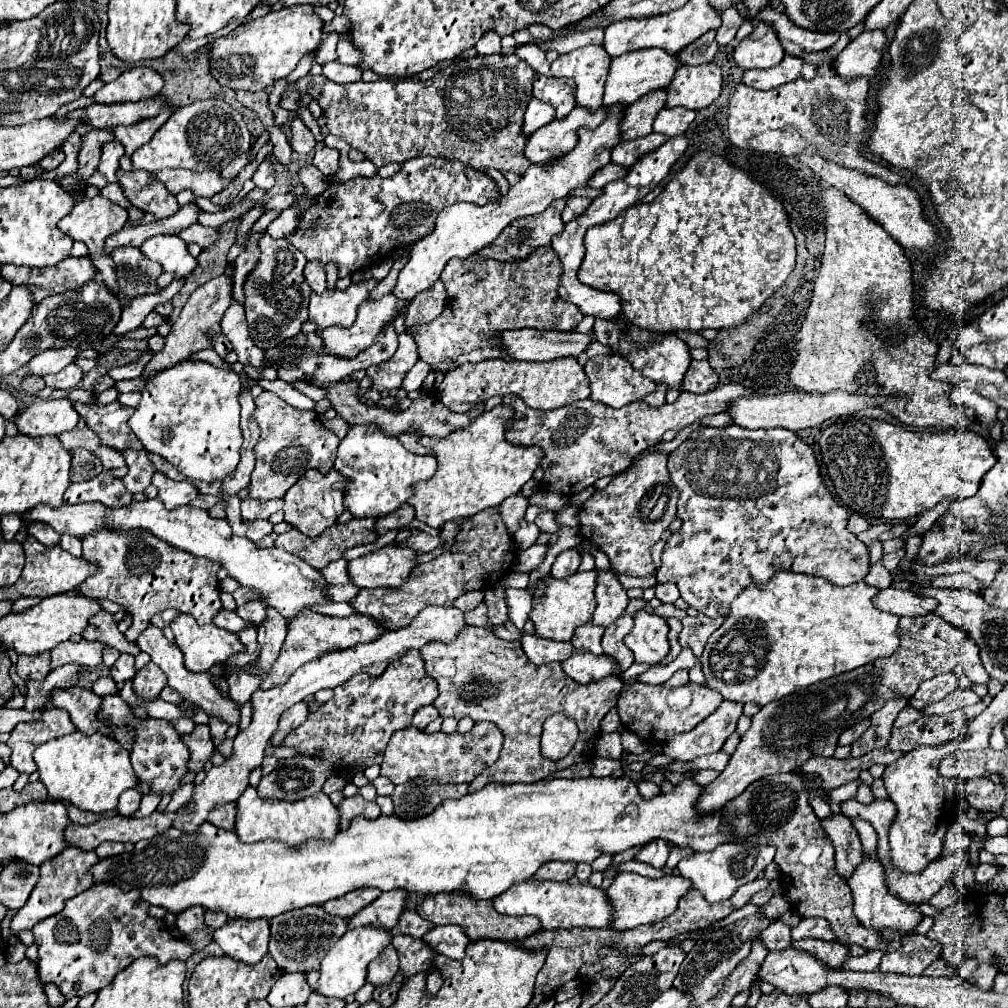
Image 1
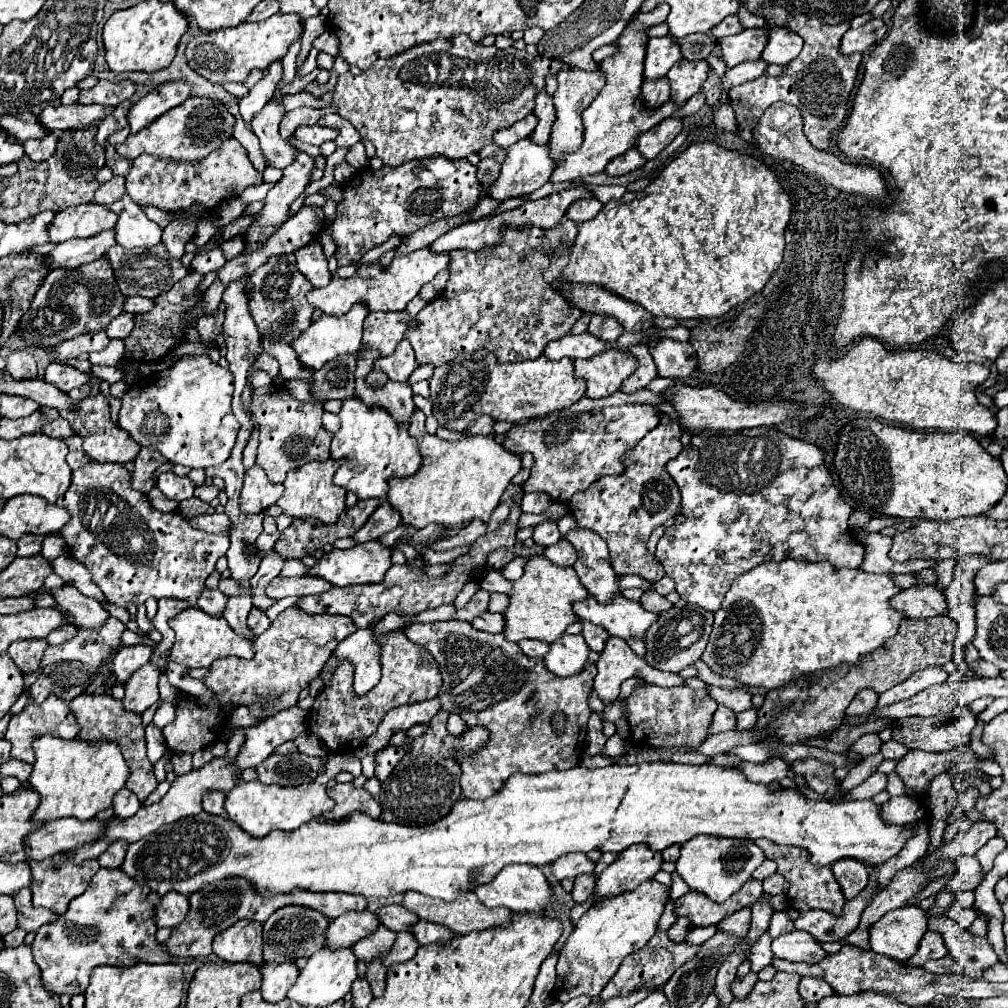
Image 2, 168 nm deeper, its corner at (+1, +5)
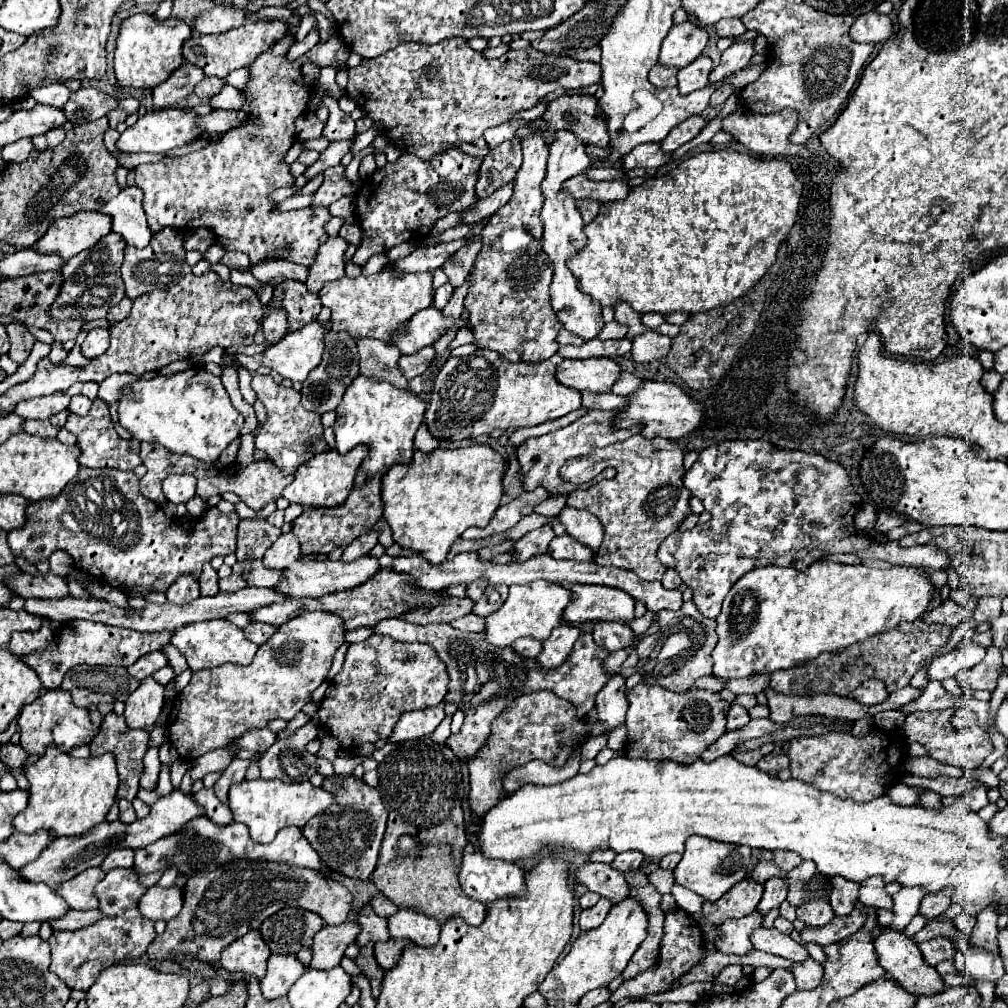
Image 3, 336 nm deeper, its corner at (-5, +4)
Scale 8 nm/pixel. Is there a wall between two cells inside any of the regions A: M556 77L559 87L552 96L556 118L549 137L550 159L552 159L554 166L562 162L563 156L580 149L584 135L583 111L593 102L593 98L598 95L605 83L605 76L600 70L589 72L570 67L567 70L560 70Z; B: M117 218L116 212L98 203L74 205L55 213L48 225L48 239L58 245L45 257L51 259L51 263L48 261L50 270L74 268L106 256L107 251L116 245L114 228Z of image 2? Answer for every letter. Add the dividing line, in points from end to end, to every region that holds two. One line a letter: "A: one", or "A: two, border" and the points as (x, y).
A: one
B: two, border (113, 228), (103, 230), (93, 236), (72, 238), (58, 244)

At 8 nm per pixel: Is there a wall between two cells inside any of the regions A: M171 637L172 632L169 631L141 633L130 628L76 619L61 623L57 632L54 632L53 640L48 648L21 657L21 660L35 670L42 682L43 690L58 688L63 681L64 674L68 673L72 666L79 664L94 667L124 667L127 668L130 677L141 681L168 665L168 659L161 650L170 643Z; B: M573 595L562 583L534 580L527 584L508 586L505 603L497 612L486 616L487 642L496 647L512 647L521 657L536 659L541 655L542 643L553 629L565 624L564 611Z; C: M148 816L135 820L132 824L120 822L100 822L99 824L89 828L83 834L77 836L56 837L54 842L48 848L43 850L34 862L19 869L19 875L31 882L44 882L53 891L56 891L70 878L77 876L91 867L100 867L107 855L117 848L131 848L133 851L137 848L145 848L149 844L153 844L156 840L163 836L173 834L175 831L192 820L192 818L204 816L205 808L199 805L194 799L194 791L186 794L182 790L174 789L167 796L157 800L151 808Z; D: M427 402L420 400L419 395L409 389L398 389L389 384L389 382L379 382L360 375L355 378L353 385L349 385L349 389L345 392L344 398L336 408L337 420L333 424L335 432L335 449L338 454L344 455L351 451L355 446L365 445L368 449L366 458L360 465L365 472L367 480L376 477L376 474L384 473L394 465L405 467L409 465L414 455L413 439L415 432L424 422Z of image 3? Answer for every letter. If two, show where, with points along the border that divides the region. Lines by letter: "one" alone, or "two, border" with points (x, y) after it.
A: two, border (160, 651), (153, 650), (141, 655), (127, 668)
B: two, border (541, 643), (533, 637), (525, 636), (519, 637), (512, 646)
C: one
D: one

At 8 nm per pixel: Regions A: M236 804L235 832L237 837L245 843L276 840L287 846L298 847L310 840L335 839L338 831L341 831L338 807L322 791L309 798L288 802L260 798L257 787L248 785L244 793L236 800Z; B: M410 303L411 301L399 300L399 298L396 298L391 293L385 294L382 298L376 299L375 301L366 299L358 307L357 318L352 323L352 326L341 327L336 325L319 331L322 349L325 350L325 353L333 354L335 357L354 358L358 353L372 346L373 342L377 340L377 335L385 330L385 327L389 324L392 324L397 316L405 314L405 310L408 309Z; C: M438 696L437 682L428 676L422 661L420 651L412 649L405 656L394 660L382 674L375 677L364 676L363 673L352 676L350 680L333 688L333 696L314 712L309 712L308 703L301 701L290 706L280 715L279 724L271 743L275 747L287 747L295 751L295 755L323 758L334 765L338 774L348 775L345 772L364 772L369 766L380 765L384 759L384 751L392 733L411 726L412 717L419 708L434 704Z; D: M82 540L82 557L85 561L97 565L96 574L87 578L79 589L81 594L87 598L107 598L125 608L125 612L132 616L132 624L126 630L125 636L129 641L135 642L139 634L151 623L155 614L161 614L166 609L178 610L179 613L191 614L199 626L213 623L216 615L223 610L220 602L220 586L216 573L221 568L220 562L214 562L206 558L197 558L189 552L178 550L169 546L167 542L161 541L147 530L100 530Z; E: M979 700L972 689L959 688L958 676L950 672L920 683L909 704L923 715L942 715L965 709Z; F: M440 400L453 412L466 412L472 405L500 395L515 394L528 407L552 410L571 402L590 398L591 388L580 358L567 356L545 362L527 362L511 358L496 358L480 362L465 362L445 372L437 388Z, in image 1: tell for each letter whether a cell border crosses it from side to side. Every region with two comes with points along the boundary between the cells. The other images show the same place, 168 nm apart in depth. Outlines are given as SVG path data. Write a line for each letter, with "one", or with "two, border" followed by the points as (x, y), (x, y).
A: one
B: one
C: two, border (309, 712), (306, 718), (283, 739), (279, 746)
D: one
E: two, border (958, 688), (956, 687), (941, 699), (930, 703), (921, 711)
F: one

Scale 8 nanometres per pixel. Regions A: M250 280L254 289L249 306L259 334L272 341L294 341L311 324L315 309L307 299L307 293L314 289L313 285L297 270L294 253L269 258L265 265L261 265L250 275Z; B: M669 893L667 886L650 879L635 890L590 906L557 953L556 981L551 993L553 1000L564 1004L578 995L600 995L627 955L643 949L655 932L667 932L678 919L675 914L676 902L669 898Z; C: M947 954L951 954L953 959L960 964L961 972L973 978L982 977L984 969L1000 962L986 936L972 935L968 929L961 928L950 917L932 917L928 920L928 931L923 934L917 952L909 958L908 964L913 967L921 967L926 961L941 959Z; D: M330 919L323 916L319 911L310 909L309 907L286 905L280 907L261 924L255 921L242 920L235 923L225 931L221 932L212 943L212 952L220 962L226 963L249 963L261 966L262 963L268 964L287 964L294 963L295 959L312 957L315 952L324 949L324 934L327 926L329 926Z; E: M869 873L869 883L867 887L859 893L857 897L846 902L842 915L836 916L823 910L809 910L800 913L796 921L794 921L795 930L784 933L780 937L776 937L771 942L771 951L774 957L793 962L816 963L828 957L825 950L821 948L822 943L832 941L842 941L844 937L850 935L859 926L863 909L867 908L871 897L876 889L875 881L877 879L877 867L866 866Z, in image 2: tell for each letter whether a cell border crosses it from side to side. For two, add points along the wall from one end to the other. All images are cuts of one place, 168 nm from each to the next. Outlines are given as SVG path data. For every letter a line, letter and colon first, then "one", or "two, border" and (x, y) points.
A: one
B: two, border (669, 899), (662, 908), (657, 922), (658, 929)
C: two, border (928, 930), (935, 930), (941, 935), (948, 953)
D: two, border (263, 924), (261, 956), (264, 961)
E: two, border (795, 930), (805, 930), (820, 944)

